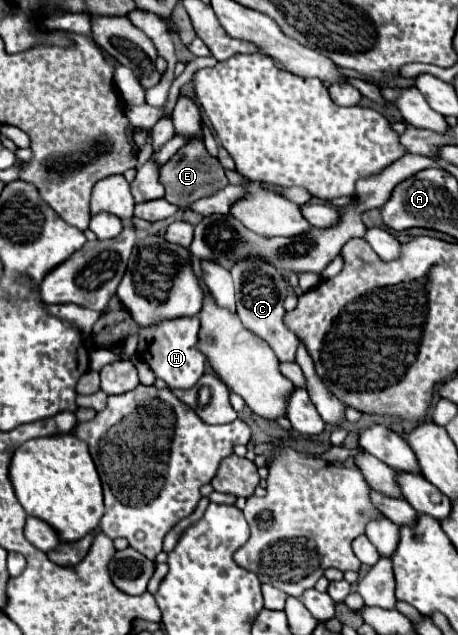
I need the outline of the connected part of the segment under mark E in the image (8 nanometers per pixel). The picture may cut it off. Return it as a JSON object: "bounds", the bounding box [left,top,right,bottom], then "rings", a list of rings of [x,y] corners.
{"bounds":[159,136,229,206],"rings":[[[199,136],[197,140],[189,142],[185,148],[181,148],[173,158],[171,162],[167,162],[161,172],[159,172],[159,182],[163,182],[163,188],[165,188],[165,200],[175,204],[175,206],[191,206],[195,200],[203,198],[203,196],[209,196],[209,194],[215,194],[217,190],[221,190],[223,186],[229,184],[227,176],[225,176],[225,170],[221,168],[219,160],[217,158],[211,158],[209,152],[205,150],[205,144],[203,144],[203,136]]]}

